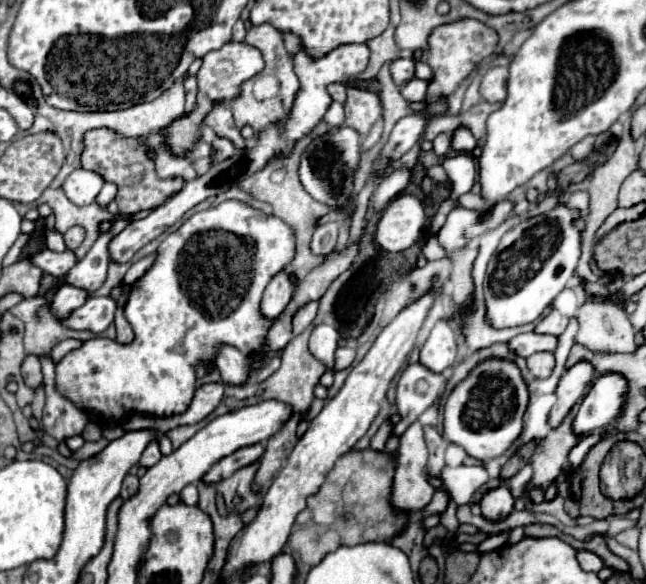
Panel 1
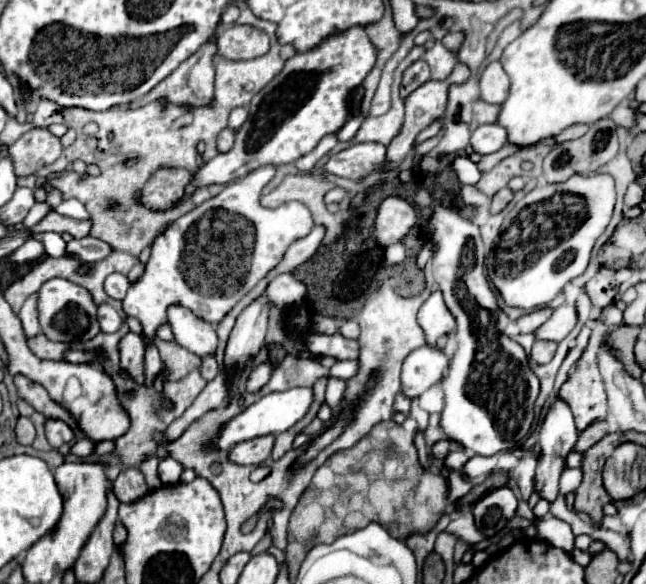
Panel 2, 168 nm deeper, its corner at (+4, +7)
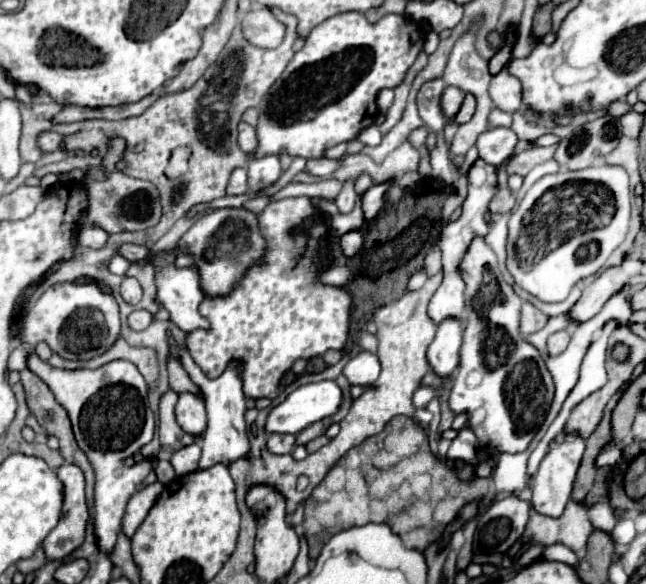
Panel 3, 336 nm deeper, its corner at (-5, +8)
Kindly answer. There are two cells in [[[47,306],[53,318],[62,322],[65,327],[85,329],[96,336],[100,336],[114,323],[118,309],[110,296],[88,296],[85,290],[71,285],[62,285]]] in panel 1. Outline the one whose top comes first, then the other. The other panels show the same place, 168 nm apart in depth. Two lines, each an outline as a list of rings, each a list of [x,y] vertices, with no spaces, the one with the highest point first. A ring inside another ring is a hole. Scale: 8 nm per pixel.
[[[62,285],[54,293],[52,301],[47,306],[49,306],[53,318],[63,322],[69,318],[75,309],[84,305],[87,298],[88,293],[85,290],[71,285]]]
[[[88,296],[84,305],[74,310],[67,320],[62,322],[65,327],[75,330],[86,330],[100,336],[114,323],[118,306],[109,297]]]

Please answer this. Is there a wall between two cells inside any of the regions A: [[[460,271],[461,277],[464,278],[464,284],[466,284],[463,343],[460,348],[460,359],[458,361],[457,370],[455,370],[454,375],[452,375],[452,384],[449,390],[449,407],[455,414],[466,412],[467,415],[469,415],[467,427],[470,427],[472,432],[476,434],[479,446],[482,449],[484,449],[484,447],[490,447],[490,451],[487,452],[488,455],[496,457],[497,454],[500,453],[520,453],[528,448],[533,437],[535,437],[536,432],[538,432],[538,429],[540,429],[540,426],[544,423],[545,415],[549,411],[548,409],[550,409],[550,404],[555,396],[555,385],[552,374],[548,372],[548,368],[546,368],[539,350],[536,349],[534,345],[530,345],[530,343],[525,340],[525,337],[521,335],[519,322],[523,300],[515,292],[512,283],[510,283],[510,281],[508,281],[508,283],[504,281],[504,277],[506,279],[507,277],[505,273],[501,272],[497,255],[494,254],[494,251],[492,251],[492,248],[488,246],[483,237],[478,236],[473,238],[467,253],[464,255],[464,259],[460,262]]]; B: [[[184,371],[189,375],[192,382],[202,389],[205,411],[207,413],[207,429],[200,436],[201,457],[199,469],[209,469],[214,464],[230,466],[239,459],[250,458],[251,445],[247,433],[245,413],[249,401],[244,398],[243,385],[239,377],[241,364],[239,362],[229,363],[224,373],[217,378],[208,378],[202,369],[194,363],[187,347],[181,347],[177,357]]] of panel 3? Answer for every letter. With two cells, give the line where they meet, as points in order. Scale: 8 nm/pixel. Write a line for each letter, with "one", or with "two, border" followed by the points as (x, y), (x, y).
A: one
B: one

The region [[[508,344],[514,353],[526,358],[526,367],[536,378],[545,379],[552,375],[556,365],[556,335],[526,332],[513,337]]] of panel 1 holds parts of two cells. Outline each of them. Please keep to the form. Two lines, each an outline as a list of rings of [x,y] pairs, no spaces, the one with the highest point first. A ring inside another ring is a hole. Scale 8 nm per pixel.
[[[526,332],[516,335],[509,342],[509,347],[520,357],[529,358],[533,353],[554,352],[557,348],[558,337],[556,335]]]
[[[538,352],[526,358],[526,367],[539,379],[545,379],[552,375],[555,368],[556,360],[554,352]]]

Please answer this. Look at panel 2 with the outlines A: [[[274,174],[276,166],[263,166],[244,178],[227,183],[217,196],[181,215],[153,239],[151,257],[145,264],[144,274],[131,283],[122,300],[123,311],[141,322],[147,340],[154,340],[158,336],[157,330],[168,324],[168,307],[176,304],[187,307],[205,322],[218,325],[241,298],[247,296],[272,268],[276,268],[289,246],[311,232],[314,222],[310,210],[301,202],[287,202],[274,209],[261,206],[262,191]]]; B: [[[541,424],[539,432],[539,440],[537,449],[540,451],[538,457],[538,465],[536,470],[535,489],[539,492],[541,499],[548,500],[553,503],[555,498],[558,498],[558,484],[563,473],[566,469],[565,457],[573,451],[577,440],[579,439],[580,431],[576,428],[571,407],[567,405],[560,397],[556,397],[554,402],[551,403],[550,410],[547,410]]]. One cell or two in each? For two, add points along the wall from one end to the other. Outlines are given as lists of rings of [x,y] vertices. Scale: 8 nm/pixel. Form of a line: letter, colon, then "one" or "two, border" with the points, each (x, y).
A: one
B: one

